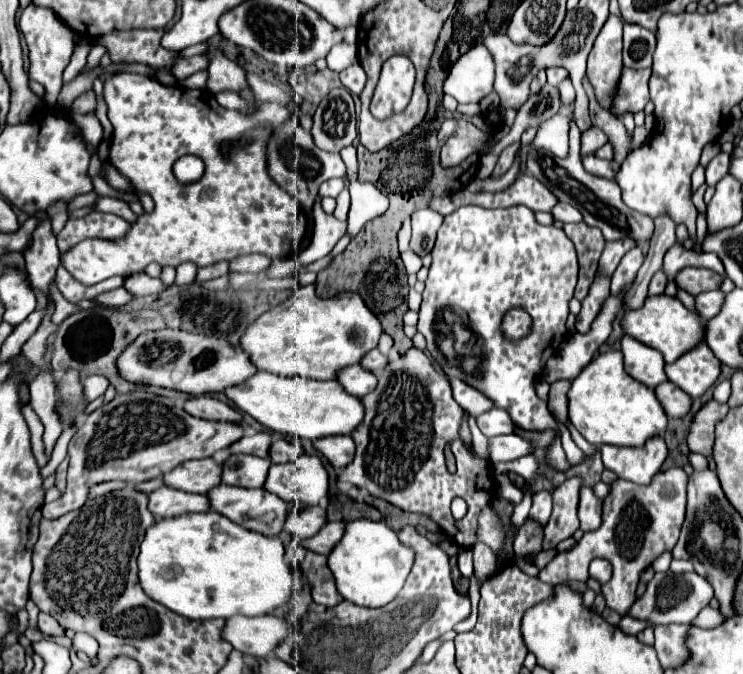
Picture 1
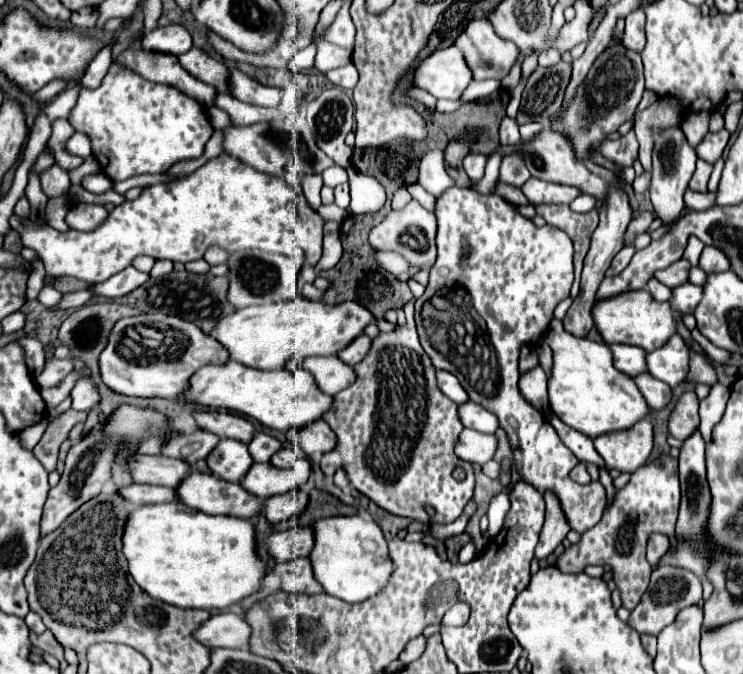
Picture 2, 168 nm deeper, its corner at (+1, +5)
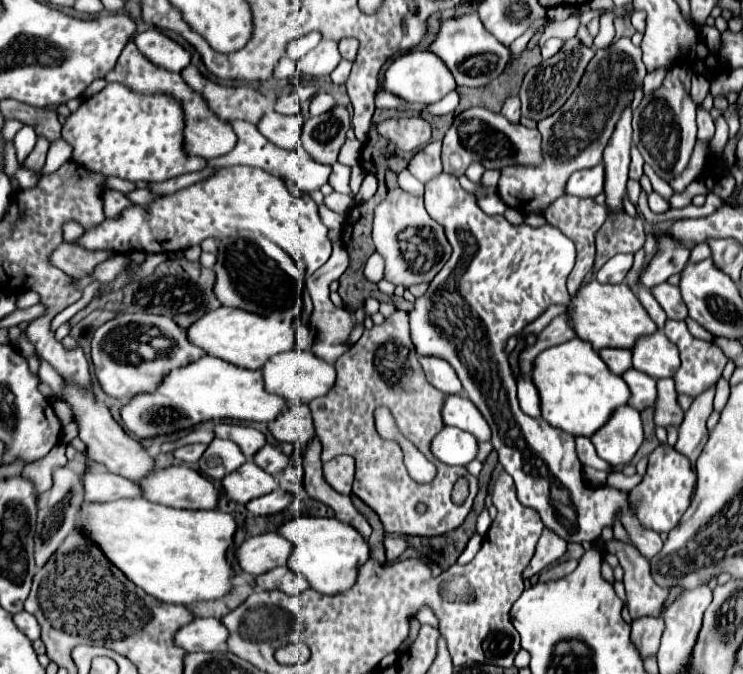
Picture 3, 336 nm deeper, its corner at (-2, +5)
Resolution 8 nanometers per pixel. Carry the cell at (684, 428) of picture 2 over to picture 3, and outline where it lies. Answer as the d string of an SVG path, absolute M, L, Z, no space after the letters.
M658 379L656 387L658 387L658 399L654 403L654 423L660 427L666 427L666 425L678 427L684 419L684 411L680 409L680 405L676 401L674 381Z

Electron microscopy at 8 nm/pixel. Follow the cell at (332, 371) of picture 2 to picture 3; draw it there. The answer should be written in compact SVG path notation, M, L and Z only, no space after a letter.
M298 349L284 351L284 353L278 353L278 355L270 357L262 365L260 371L262 371L262 381L264 381L266 391L270 391L270 393L294 403L294 405L310 403L312 399L316 399L320 395L326 395L328 389L334 385L334 379L336 379L336 371L330 363L318 359L310 351L298 351Z

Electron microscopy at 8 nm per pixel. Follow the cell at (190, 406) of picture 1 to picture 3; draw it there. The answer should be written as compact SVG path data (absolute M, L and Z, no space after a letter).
M216 423L214 425L214 433L216 437L224 437L234 441L242 453L246 455L246 459L250 461L266 443L264 435L258 429L246 427L246 425L234 425L234 423Z

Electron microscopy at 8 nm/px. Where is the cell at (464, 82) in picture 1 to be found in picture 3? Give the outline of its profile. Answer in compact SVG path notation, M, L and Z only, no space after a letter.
M412 51L412 53L400 55L384 73L384 91L408 103L434 103L454 89L456 89L456 83L454 83L452 73L436 55L428 51Z

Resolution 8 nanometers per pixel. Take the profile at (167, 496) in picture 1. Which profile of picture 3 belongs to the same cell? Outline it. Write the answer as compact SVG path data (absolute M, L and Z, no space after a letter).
M90 469L84 471L82 485L84 485L84 499L90 499L90 503L140 497L138 485L134 485L130 479L122 475L114 475L108 471L90 471Z

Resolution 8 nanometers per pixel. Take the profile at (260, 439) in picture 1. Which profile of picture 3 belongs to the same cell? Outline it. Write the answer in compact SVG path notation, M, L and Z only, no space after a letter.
M264 445L258 455L254 457L254 463L264 469L270 475L278 475L284 471L284 467L290 463L290 459L276 447L276 445Z

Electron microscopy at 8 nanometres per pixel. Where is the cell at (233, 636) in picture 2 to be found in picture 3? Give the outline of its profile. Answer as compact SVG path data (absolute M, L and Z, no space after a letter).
M192 619L188 625L180 627L174 635L174 645L182 647L188 653L196 651L222 651L226 647L228 631L214 619Z

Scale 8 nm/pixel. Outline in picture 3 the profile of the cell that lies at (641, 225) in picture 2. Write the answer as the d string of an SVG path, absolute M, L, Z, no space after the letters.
M650 193L648 205L650 205L650 209L652 209L654 213L666 213L666 211L670 209L670 203L668 203L664 197L660 197L658 193Z

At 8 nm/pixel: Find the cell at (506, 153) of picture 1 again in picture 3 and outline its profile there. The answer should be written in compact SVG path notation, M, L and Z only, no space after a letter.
M508 97L502 105L502 111L500 111L508 121L512 123L518 123L520 121L520 99L518 97Z

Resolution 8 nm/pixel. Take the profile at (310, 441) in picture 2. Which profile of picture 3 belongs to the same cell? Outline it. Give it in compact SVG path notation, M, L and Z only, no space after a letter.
M290 405L288 411L282 411L274 423L268 425L268 431L276 441L288 441L298 449L306 447L306 443L314 437L314 423L308 405Z

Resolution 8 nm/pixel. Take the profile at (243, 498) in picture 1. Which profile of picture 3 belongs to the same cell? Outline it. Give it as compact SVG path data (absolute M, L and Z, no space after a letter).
M186 465L152 471L136 483L142 487L142 497L168 507L214 509L218 503L218 489Z

